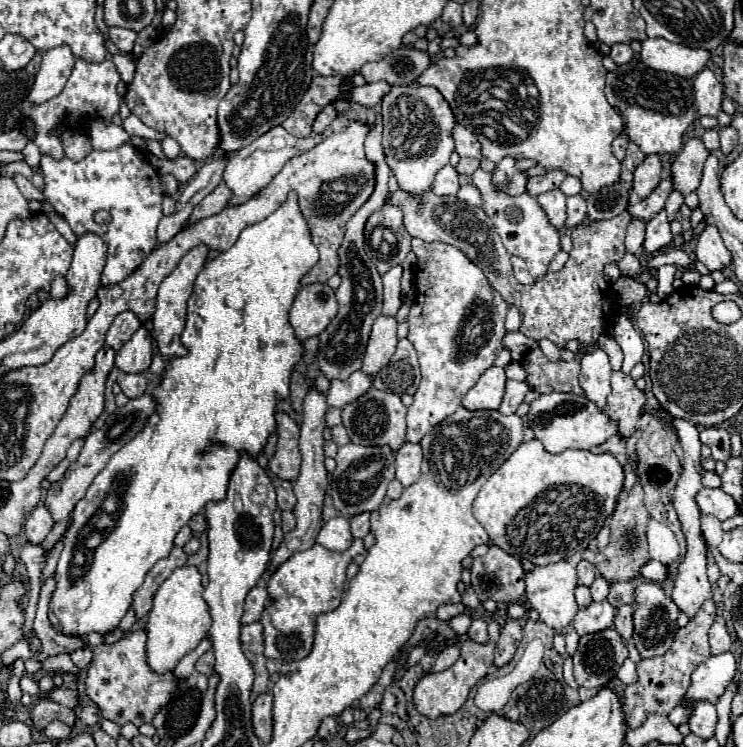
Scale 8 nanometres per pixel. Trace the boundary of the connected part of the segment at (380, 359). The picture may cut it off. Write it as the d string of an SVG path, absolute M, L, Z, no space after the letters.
M394 316L376 318L368 346L366 346L364 362L362 362L362 370L366 374L376 376L376 372L382 366L386 366L386 362L390 362L390 358L396 350L396 328L398 328L398 322Z

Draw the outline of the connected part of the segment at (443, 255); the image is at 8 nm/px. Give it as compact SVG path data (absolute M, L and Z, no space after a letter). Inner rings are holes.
M412 238L412 252L418 258L416 264L416 300L406 318L408 322L408 340L418 352L422 382L414 394L414 402L408 408L408 442L420 442L424 434L428 434L436 424L440 424L446 416L454 414L460 406L464 394L478 382L482 372L490 368L496 360L496 354L502 346L502 336L506 332L504 318L508 312L502 296L490 286L484 272L472 264L458 248L438 242L424 242L420 238Z

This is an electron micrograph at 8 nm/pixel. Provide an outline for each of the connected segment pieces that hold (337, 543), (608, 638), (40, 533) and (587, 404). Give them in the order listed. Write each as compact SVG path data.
M336 516L336 518L328 520L328 522L322 526L316 542L322 544L322 546L328 548L328 550L344 552L344 550L350 546L350 542L352 542L352 534L350 534L350 524L348 524L348 520L346 520L344 516Z
M614 628L586 634L580 638L574 660L574 678L578 686L606 686L628 658L628 650Z
M40 502L30 512L30 516L26 518L26 522L24 522L24 534L26 534L26 538L28 538L30 544L40 544L46 538L46 534L50 532L50 528L52 528L52 516L44 508L44 504Z
M564 392L540 394L540 398L536 398L530 404L526 422L528 428L534 432L534 438L540 440L544 450L550 454L560 454L568 448L590 450L616 434L616 422L612 422L606 414L602 414L596 408L596 404L592 404L586 396L564 394Z

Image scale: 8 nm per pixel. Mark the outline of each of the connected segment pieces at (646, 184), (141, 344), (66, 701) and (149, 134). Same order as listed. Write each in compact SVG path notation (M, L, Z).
M646 156L646 160L636 168L634 172L634 182L632 182L632 190L638 198L646 198L662 180L662 164L660 158L654 156Z
M140 326L132 338L116 352L116 366L128 374L146 372L152 362L152 352L152 336L144 326Z
M54 688L52 690L52 694L50 694L50 698L54 700L54 702L58 702L58 704L62 704L62 706L70 706L70 708L74 708L76 706L76 692L74 690L62 690L62 688Z
M130 114L130 116L122 122L122 126L124 126L124 130L126 130L128 134L132 134L132 136L142 136L142 138L156 140L156 142L162 142L162 140L164 140L164 134L162 134L162 132L152 130L152 128L148 128L146 124L140 124L140 120L138 120L134 114Z

